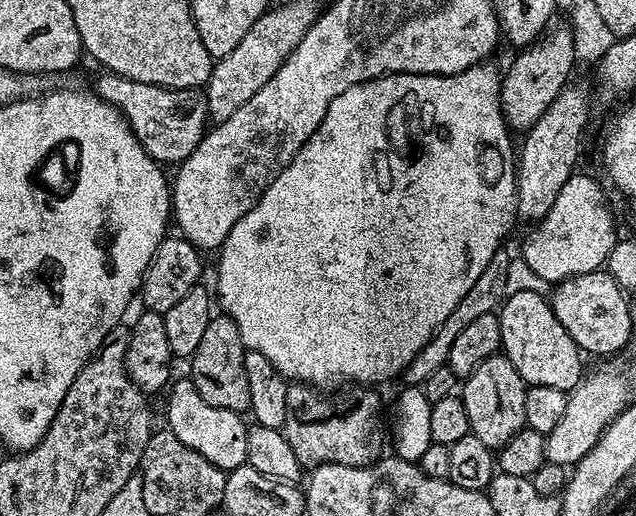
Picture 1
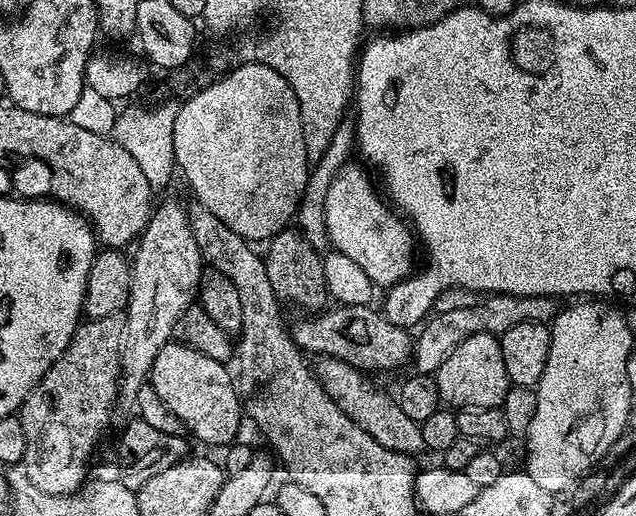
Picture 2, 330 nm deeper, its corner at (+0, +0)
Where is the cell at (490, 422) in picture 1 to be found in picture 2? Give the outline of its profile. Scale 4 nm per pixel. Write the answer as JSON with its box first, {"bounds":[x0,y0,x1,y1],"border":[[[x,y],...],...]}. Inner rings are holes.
{"bounds":[434,332,510,410],"border":[[[485,332],[470,334],[470,338],[466,338],[466,342],[462,342],[450,353],[434,375],[441,401],[452,410],[499,408],[503,405],[510,387],[506,362],[502,362],[500,338]]]}

